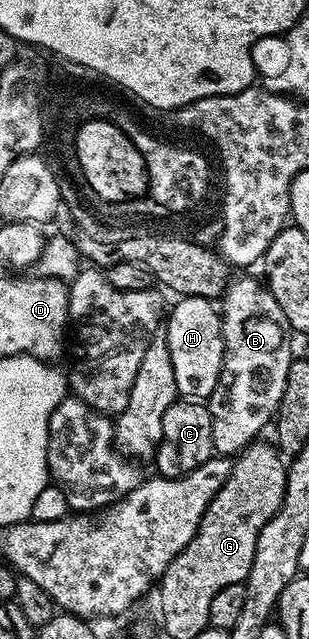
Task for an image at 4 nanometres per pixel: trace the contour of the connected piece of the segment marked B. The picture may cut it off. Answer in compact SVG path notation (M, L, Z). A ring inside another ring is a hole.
M255 277L228 280L221 298L221 320L223 366L206 406L213 419L215 453L234 458L262 434L259 432L266 425L268 428L272 424L281 395L285 395L285 379L289 379L293 352L288 334L283 334L281 307L260 278L259 281Z

